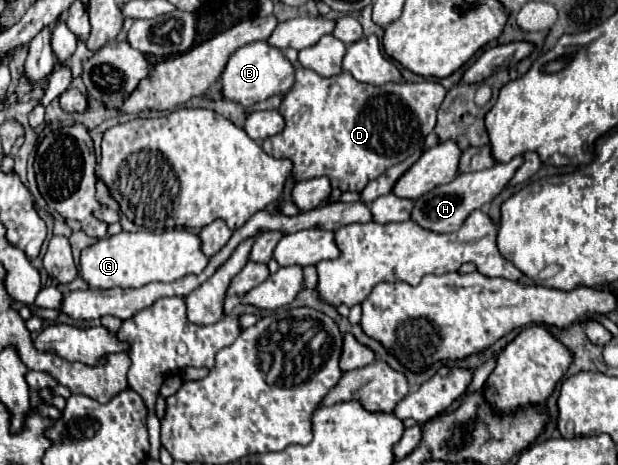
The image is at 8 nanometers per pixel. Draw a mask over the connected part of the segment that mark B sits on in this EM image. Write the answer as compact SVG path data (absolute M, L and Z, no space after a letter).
M266 41L250 43L250 45L240 47L230 57L226 71L222 73L222 79L220 79L220 91L228 101L236 101L236 103L242 103L244 107L250 107L268 97L286 95L294 87L294 81L296 81L294 73L296 73L296 69L286 59L282 49L278 49Z

